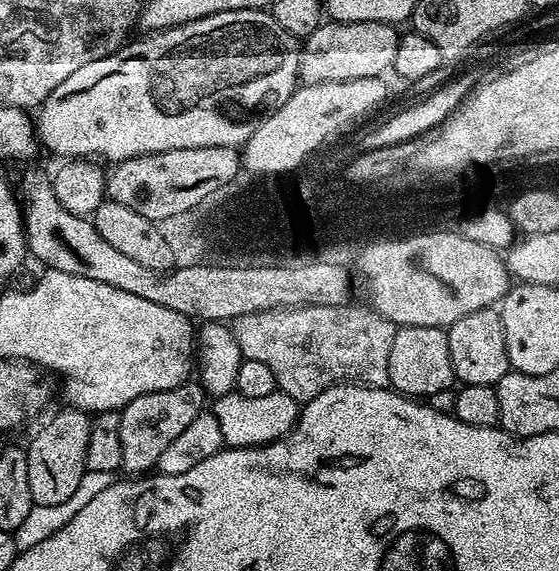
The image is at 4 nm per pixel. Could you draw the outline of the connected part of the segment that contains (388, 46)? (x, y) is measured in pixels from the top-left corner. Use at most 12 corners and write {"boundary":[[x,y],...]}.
{"boundary":[[324,22],[302,41],[303,84],[392,71],[400,33]]}

